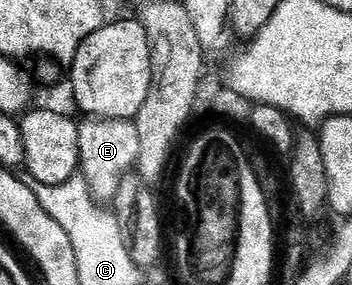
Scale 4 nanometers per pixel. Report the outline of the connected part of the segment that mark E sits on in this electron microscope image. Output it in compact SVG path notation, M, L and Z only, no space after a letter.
M93 118L79 123L80 170L89 192L97 203L108 204L120 194L124 177L133 173L140 161L140 137L135 121L127 118Z

